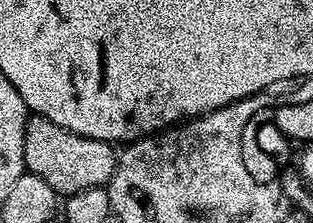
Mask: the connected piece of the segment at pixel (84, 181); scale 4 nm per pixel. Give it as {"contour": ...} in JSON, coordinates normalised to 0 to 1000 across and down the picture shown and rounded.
{"contour":[[[128,516],[89,529],[73,619],[73,744],[96,780],[147,812],[179,874],[211,883],[259,865],[259,848],[339,839],[361,794],[371,726],[374,677],[358,646],[195,578],[195,561],[169,561],[169,543]]]}

